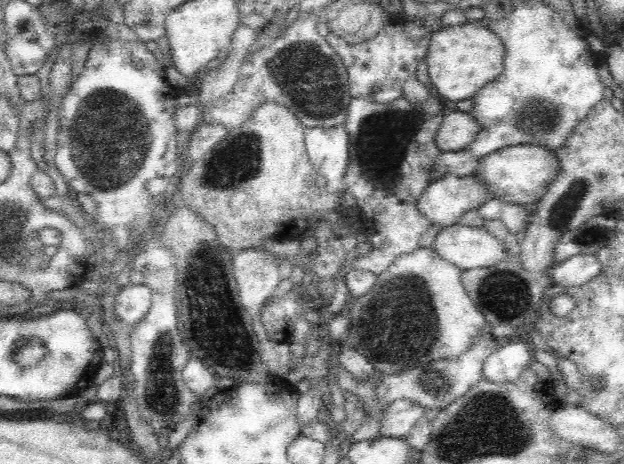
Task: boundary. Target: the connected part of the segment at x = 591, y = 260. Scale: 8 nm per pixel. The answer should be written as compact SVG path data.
M591 253L574 254L549 268L549 274L555 285L561 287L584 286L602 271L597 255Z

